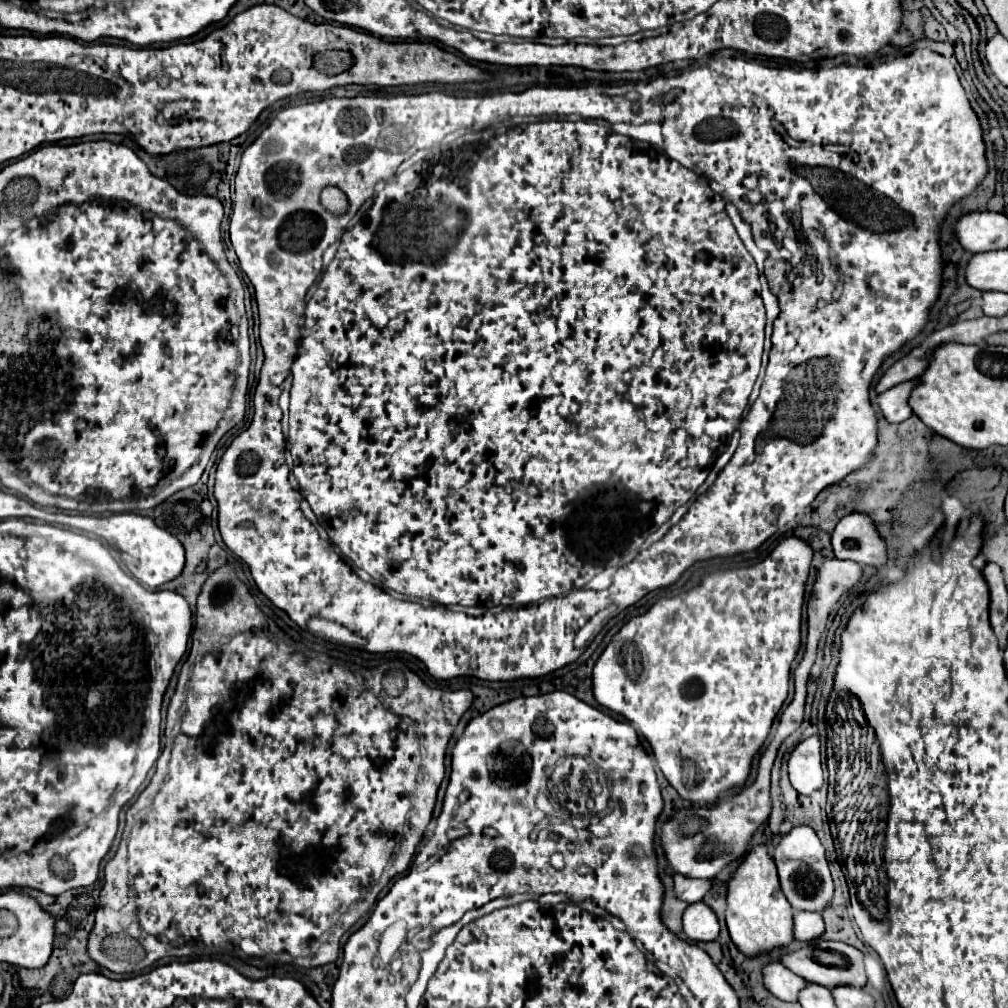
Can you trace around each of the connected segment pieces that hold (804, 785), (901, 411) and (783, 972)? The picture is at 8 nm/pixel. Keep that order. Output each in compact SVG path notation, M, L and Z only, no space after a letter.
M810 736L794 748L788 760L788 770L790 770L790 782L800 794L810 796L814 790L822 788L824 778L822 778L818 736Z
M908 380L908 382L902 382L902 384L880 394L878 404L880 404L886 420L902 422L912 416L912 408L908 404L908 398L910 398L912 390L916 388L916 384L918 384L918 380Z
M780 962L764 966L764 984L766 988L786 1002L798 1002L798 994L806 988L806 980Z

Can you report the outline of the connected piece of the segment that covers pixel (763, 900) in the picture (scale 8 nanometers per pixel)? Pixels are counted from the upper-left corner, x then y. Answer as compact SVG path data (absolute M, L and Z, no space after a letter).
M766 846L752 848L730 878L726 924L732 942L748 958L770 954L772 950L784 948L794 940L794 912L788 900L782 896L776 876L776 864L768 856Z

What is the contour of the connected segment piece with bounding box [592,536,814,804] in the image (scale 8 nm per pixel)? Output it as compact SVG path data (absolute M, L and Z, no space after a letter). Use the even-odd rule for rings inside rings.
M788 536L758 564L704 574L694 588L678 596L660 598L644 614L630 618L596 660L592 668L596 702L622 714L650 742L662 774L684 800L714 804L720 794L746 784L752 760L788 698L791 665L802 644L802 606L812 558L814 548L804 538ZM626 666L646 668L644 690L642 670L634 672L634 678L628 678Z

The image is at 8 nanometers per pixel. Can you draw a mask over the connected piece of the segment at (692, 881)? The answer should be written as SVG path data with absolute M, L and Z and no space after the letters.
M676 874L674 882L676 882L676 896L688 904L702 900L704 894L712 888L712 880L708 878L690 878L690 876Z

